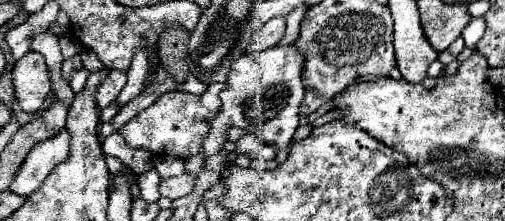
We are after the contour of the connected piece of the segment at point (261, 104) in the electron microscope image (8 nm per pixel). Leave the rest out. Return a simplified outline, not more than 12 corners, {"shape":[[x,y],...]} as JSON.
{"shape":[[294,44],[242,54],[200,154],[228,130],[286,148],[298,128],[304,56]]}

